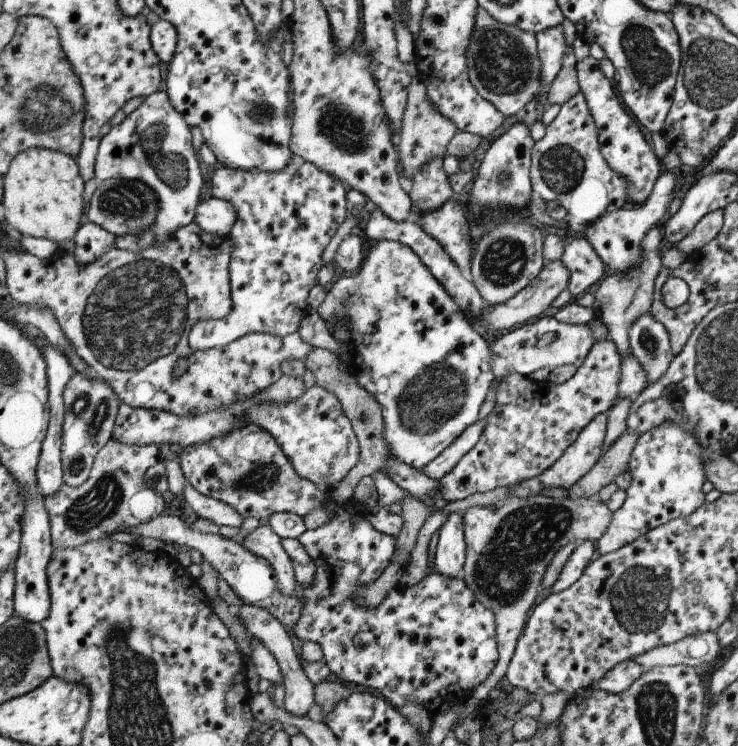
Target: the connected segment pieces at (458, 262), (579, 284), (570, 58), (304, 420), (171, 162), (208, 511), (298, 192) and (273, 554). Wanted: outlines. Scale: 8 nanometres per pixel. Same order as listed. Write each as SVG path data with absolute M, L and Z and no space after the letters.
M447 198L445 204L441 202L437 210L421 212L413 218L417 226L427 236L431 236L449 256L449 260L468 277L471 266L472 242L469 236L469 226L463 211L455 198Z
M565 232L563 237L563 254L560 261L569 272L566 288L573 301L574 296L585 292L603 276L605 264L599 260L595 250L583 236Z
M571 45L566 47L563 57L563 64L557 76L550 82L541 95L541 99L546 105L562 105L568 98L573 98L580 92L575 72L576 58L573 56Z
M313 385L293 402L287 404L255 404L255 395L247 396L243 402L209 410L198 415L175 416L171 412L131 408L120 404L114 418L111 438L119 444L141 446L167 442L179 444L181 449L199 442L209 442L215 436L229 434L245 424L255 424L275 439L277 446L288 458L293 470L305 480L324 490L332 489L359 460L359 447L349 419L343 414L341 405L333 393Z
M155 91L146 96L133 112L126 114L123 120L112 126L107 134L100 138L95 155L95 180L120 178L144 182L155 194L157 212L153 224L147 230L137 234L115 236L113 247L121 250L139 252L149 246L159 246L167 242L171 234L187 226L194 220L195 208L199 204L202 180L199 162L191 146L190 126L171 106L165 91Z
M189 483L183 484L183 500L199 518L213 522L215 526L227 526L227 528L239 528L242 518L225 502L209 498L193 490Z
M292 155L289 162L275 172L217 165L209 182L210 196L229 202L237 214L235 224L231 226L227 236L231 256L227 270L232 307L225 318L197 322L187 334L189 348L198 351L222 347L249 333L269 334L279 338L294 333L302 316L309 309L306 298L316 284L317 272L322 267L321 252L348 215L345 199L347 188L330 174L317 170L317 166L297 155Z
M267 524L257 525L242 540L242 546L255 556L264 558L273 570L279 592L283 596L291 596L295 590L295 577L291 562L279 543L279 536Z

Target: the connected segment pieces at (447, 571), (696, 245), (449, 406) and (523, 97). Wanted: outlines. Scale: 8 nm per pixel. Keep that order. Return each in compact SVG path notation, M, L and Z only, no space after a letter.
M449 513L447 520L438 530L438 540L433 557L435 571L447 578L460 576L464 552L463 518L461 514Z
M719 209L708 212L703 218L699 219L699 222L695 224L693 230L683 240L680 240L672 246L677 248L677 250L681 250L685 255L703 248L721 230L722 214L722 210Z
M367 239L366 245L367 253L359 271L353 276L339 277L333 284L329 284L325 298L316 308L316 311L321 316L321 320L325 322L329 332L335 326L335 322L347 320L349 339L345 347L349 351L347 360L350 360L347 373L355 379L359 388L363 388L379 404L381 420L383 420L383 440L385 440L385 444L389 448L391 457L419 471L442 450L445 450L467 426L471 426L477 420L479 406L481 406L491 381L494 379L493 374L491 374L491 366L489 366L489 347L487 342L471 327L472 324L463 318L463 314L457 310L455 301L445 292L443 286L435 280L435 277L408 246L397 241L370 239Z
M479 6L475 12L473 32L470 33L465 50L465 62L471 86L504 117L515 114L525 104L540 97L538 91L541 87L541 64L537 58L535 36L523 32L517 26L497 22L487 10Z

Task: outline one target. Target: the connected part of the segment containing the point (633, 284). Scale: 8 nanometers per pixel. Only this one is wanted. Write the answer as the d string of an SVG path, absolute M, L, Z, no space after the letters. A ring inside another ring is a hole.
M657 227L649 228L639 244L638 265L633 266L625 274L613 272L599 284L599 288L594 293L595 300L593 300L592 307L601 318L601 322L605 324L607 335L617 349L617 354L619 354L620 358L625 358L625 356L631 354L631 348L629 348L629 328L631 328L631 323L637 320L637 316L649 312L653 298L654 280L659 274L659 270L663 267L660 253L664 244L665 242L661 238Z

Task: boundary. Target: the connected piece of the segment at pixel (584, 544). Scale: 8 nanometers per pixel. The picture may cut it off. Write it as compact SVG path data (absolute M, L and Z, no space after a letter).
M580 541L561 568L555 582L551 584L551 594L557 594L560 590L565 590L579 578L583 569L591 562L591 556L593 556L595 549L595 544L591 541Z

